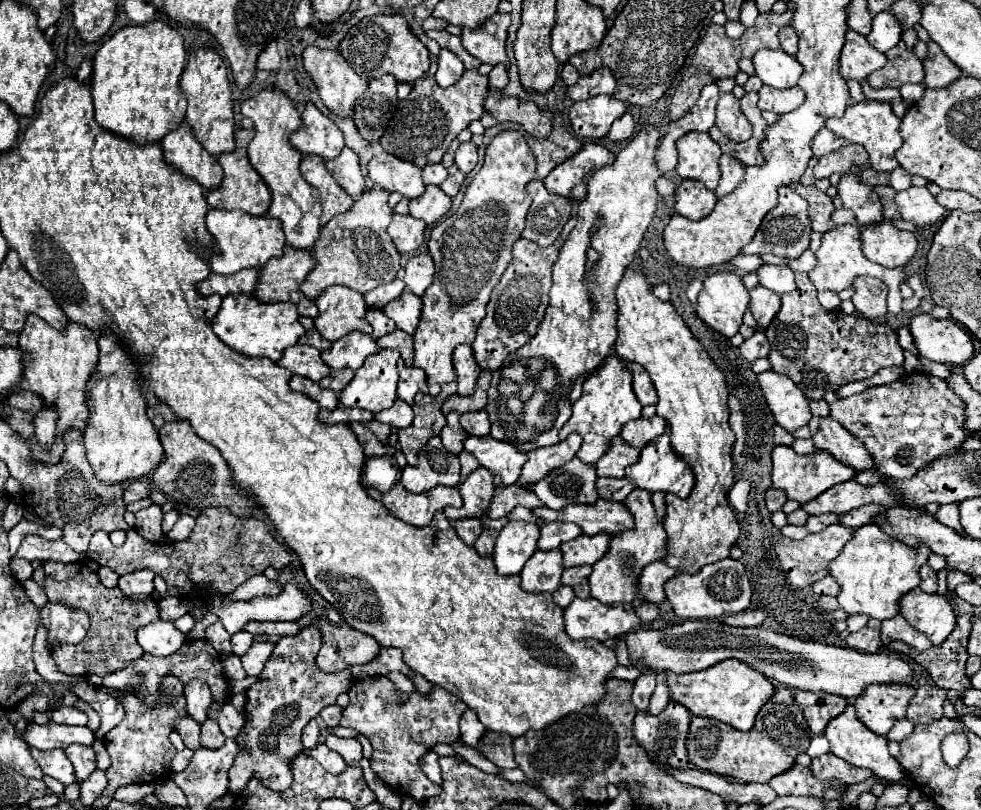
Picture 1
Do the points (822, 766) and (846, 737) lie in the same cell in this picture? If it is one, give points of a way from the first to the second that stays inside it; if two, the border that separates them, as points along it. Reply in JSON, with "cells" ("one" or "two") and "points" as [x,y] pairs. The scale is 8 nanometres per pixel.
{"cells":"two","points":[[830,752],[837,755],[837,757],[840,757],[841,759],[848,761],[851,765],[854,765],[855,767],[871,769],[872,775]]}

